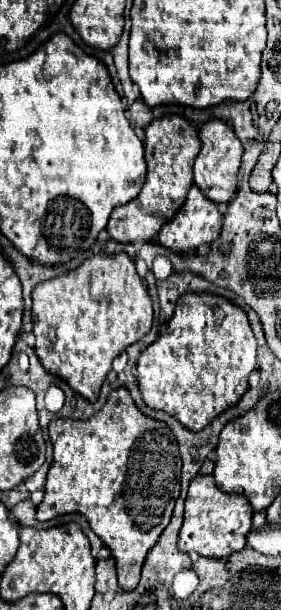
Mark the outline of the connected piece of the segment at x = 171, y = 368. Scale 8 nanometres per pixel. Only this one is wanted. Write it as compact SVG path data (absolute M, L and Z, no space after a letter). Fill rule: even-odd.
M193 293L193 295L181 295L181 299L177 299L175 313L167 323L165 333L159 335L149 347L141 351L137 361L137 371L139 371L137 385L143 401L149 407L169 413L191 431L201 431L219 413L233 407L241 399L241 395L249 389L247 379L255 367L257 367L257 343L247 313L225 297L217 297L211 293Z

